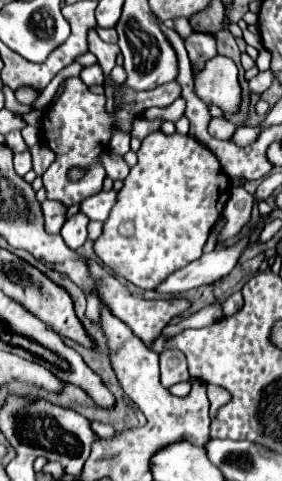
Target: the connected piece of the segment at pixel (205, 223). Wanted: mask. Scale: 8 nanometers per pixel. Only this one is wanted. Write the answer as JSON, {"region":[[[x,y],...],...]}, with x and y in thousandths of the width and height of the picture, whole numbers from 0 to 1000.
{"region":[[[546,274],[504,291],[489,341],[440,370],[440,387],[411,407],[411,424],[369,462],[362,491],[333,503],[333,524],[411,574],[447,578],[504,603],[539,603],[589,574],[716,532],[738,486],[787,453],[809,412],[816,366],[787,358],[787,345],[752,312],[709,299],[688,283],[589,283],[574,274]]]}

